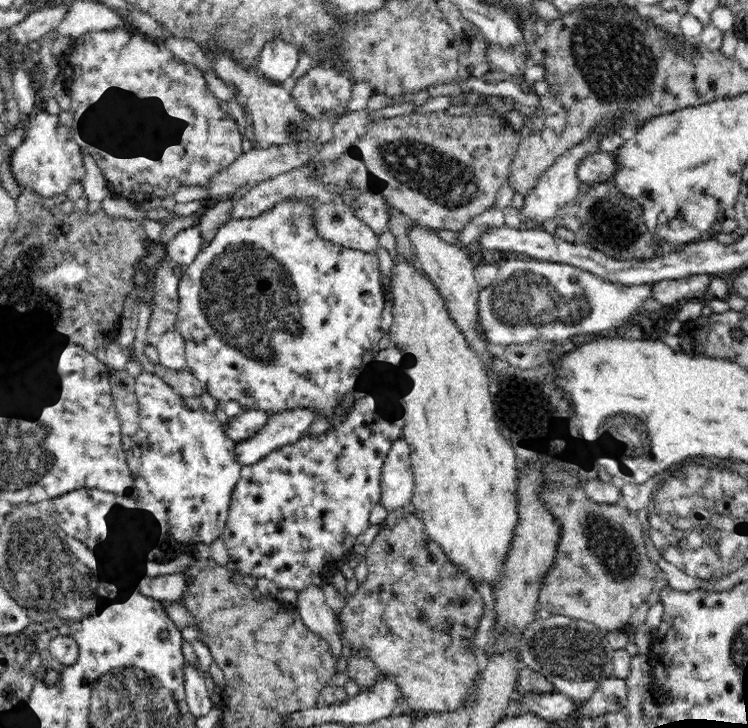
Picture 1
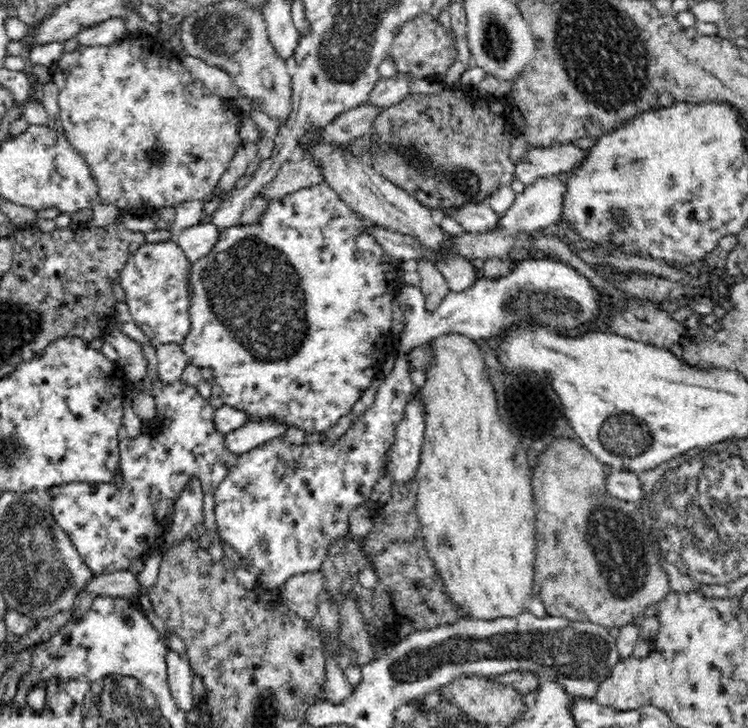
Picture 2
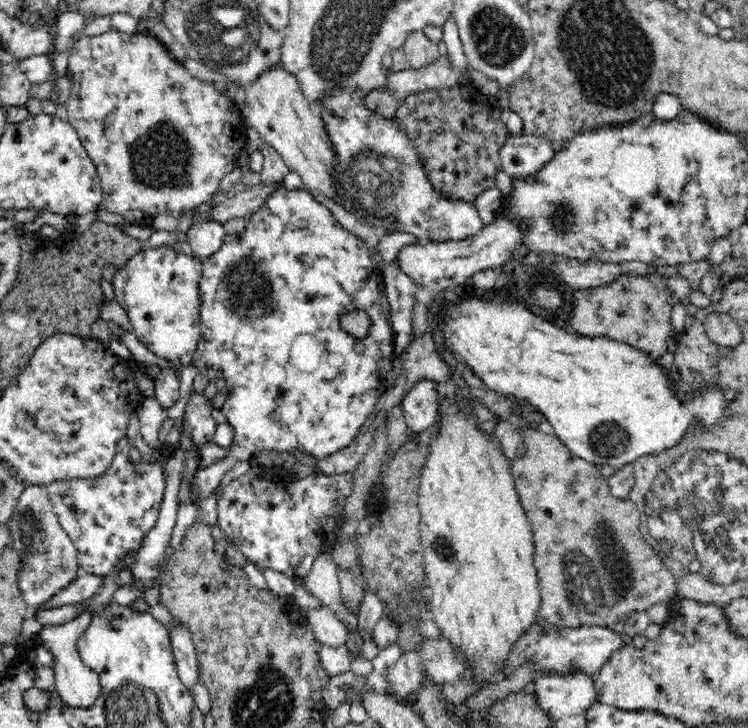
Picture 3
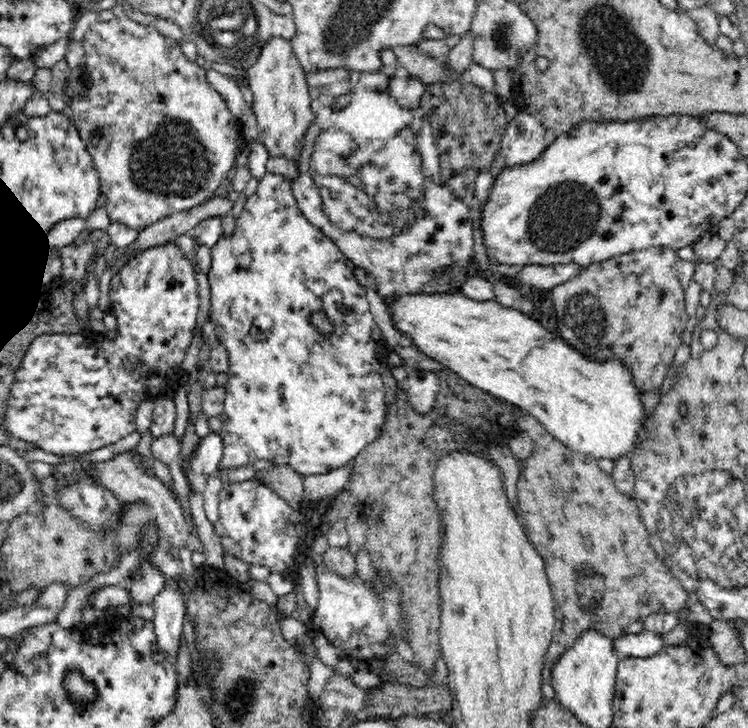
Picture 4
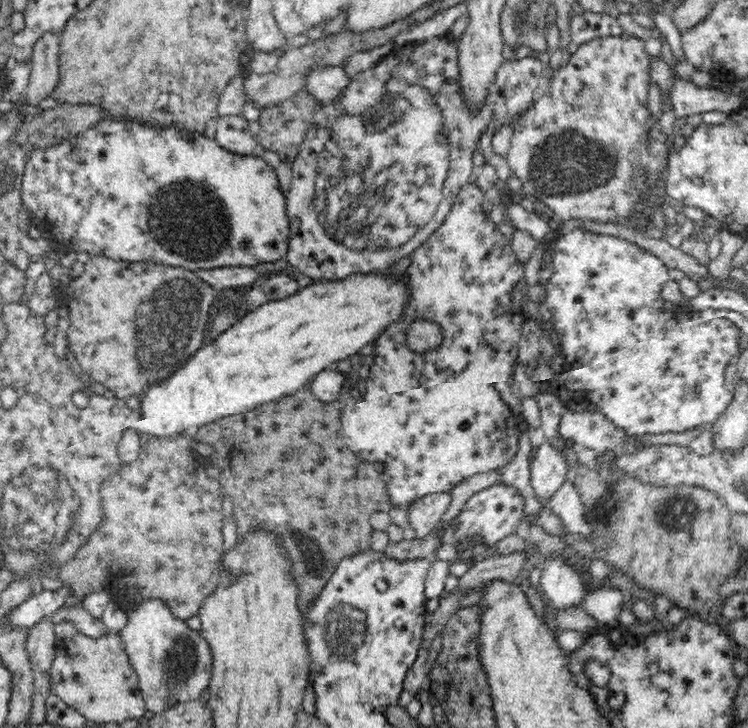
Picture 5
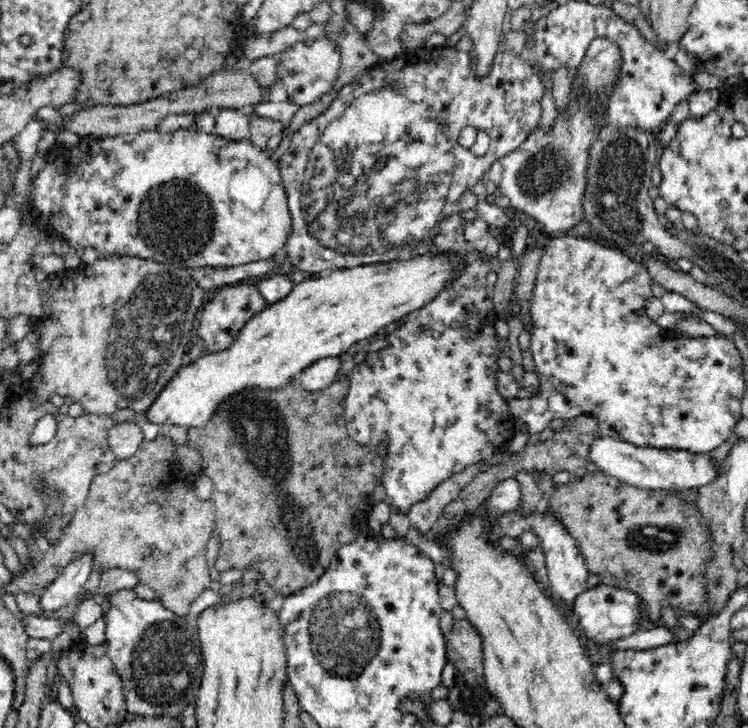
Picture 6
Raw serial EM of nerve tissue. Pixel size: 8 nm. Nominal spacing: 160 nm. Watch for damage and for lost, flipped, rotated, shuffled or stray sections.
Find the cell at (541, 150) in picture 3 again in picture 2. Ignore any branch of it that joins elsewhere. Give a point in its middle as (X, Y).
(539, 162)

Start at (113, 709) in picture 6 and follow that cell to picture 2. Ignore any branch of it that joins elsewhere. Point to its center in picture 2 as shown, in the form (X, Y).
(736, 682)

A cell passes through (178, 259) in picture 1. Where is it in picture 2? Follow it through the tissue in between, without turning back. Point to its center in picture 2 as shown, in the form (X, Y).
(198, 242)

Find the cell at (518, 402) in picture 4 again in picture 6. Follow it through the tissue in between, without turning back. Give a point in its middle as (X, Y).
(322, 316)

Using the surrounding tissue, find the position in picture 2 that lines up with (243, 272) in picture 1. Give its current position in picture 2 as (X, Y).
(248, 267)

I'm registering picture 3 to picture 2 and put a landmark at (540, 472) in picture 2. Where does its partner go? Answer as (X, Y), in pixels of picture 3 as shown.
(532, 474)

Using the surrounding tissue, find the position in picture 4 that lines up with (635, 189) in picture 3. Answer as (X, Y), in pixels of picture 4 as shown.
(638, 181)

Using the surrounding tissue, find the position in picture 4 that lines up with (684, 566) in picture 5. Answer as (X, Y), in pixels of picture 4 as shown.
(60, 570)

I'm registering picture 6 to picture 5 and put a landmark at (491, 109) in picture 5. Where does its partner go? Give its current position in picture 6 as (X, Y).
(488, 124)

